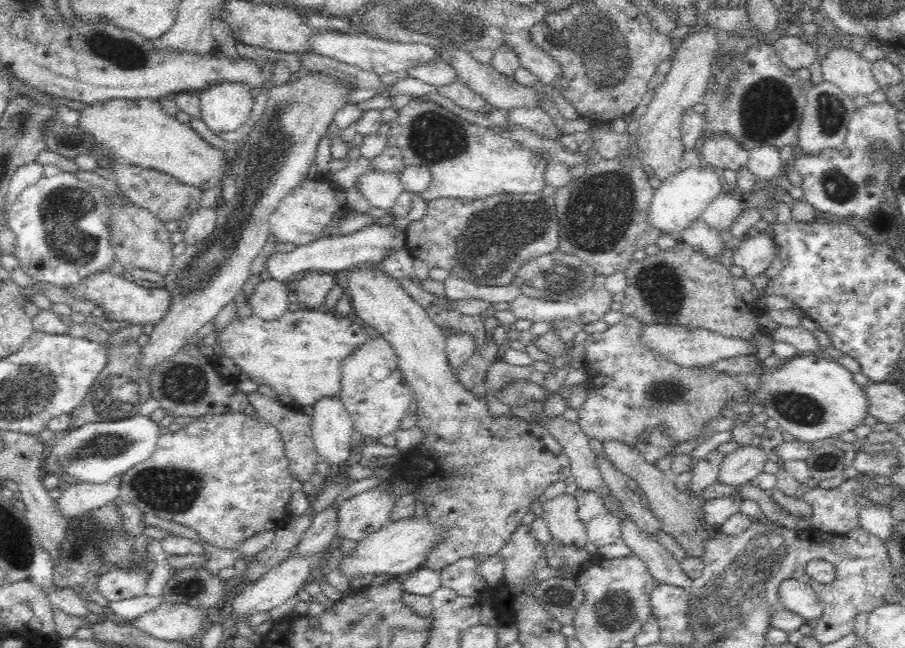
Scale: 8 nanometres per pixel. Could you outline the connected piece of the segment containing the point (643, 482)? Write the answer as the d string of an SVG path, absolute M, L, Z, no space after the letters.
M604 440L602 444L604 455L608 458L608 461L618 471L630 477L631 480L636 480L639 486L638 492L649 500L649 509L656 515L656 519L660 523L660 529L670 534L682 548L685 548L688 557L700 557L700 554L704 552L702 548L704 548L708 536L716 534L718 529L720 529L720 527L708 525L707 530L699 535L694 531L696 512L698 512L698 508L700 508L704 500L692 501L686 495L686 492L680 493L676 491L674 487L675 481L672 476L666 472L661 472L652 464L645 462L642 455L634 449L633 445L626 444L621 440Z

